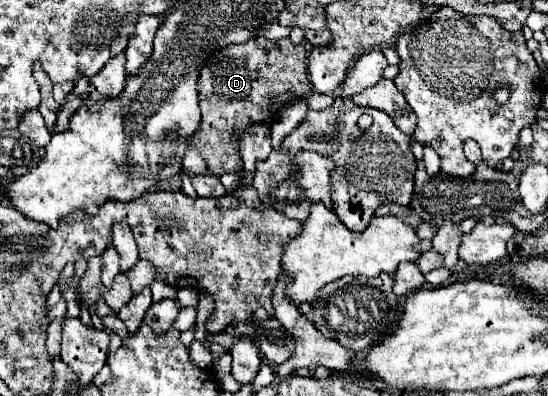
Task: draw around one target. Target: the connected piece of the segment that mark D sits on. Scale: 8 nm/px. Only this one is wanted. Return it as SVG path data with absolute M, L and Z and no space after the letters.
M256 37L244 45L224 47L208 59L198 79L202 125L190 143L204 155L212 175L220 177L224 173L240 173L242 159L236 139L250 125L272 121L274 115L292 99L308 97L312 93L306 59L306 45L294 45L290 37L280 41Z

